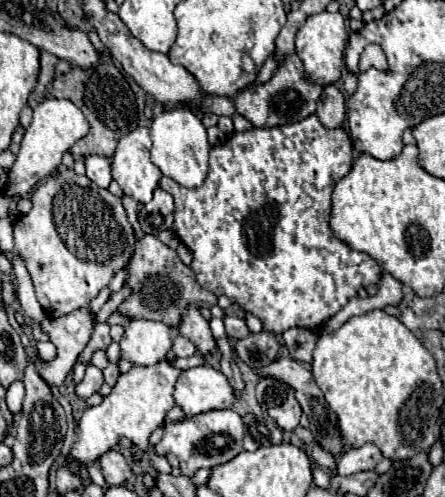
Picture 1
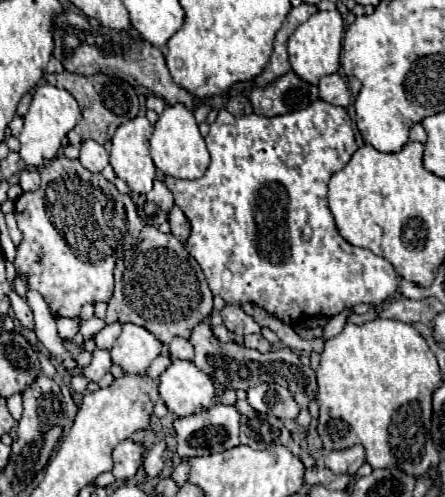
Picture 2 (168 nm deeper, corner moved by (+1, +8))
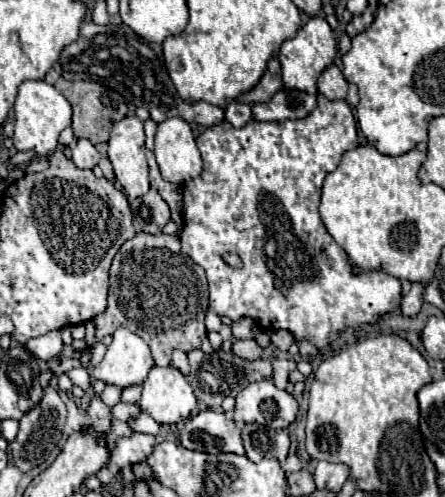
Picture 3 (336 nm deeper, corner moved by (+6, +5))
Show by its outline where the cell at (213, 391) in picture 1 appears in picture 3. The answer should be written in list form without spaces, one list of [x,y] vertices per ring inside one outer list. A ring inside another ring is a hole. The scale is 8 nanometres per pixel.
[[[169,365],[153,367],[149,371],[139,403],[155,421],[171,425],[185,421],[191,415],[191,411],[197,407],[197,397],[185,375]]]

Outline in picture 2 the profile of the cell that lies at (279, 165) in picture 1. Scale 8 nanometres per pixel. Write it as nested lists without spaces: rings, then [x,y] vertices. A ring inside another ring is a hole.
[[[316,100],[304,110],[296,110],[296,112],[290,112],[290,114],[284,114],[284,116],[274,116],[274,118],[266,118],[266,116],[258,116],[258,114],[236,118],[228,110],[222,108],[218,112],[216,122],[210,126],[210,132],[206,136],[206,146],[208,146],[208,152],[212,156],[212,162],[210,162],[206,174],[202,178],[198,178],[198,180],[180,180],[180,178],[166,176],[166,186],[174,194],[176,204],[182,208],[182,212],[190,220],[192,232],[190,232],[188,254],[194,256],[196,262],[202,266],[214,296],[220,296],[228,306],[242,306],[242,304],[252,302],[252,304],[264,308],[266,312],[270,312],[272,316],[276,316],[278,320],[282,320],[284,324],[296,324],[300,316],[326,316],[326,318],[332,318],[332,316],[340,314],[344,308],[350,308],[354,304],[378,306],[378,304],[390,300],[396,294],[396,290],[398,290],[398,274],[392,268],[392,264],[388,260],[384,260],[382,256],[376,256],[370,250],[356,248],[356,246],[348,244],[340,236],[340,232],[338,232],[338,228],[334,224],[334,218],[330,214],[328,202],[326,202],[328,180],[332,178],[334,172],[342,170],[348,164],[350,156],[358,148],[356,138],[354,138],[354,130],[352,130],[352,120],[350,120],[350,116],[348,116],[348,112],[344,108],[338,108],[334,104],[326,104],[324,100]]]

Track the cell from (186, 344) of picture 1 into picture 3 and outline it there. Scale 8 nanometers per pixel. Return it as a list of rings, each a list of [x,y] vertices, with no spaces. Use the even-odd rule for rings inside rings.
[[[173,351],[173,361],[171,361],[173,367],[177,367],[183,375],[189,373],[189,363],[187,363],[187,355],[185,351]]]

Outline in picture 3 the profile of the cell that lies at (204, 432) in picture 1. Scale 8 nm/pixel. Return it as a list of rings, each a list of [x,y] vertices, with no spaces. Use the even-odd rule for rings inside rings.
[[[207,409],[183,423],[179,431],[181,445],[201,453],[237,453],[243,455],[241,431],[233,419],[221,411]]]

